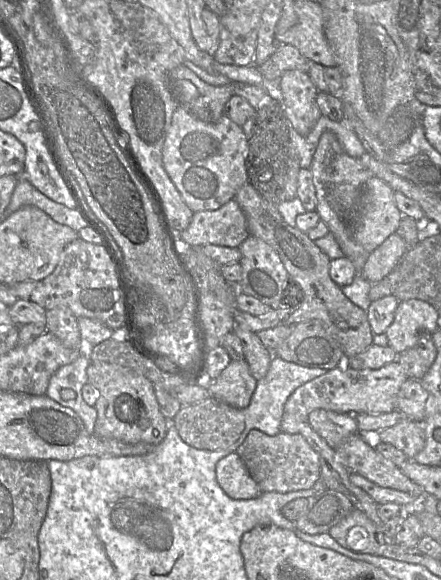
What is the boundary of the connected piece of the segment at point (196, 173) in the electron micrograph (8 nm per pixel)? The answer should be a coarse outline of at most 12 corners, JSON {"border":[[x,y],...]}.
{"border":[[178,106],[163,167],[189,209],[248,183],[248,139],[222,115]]}

